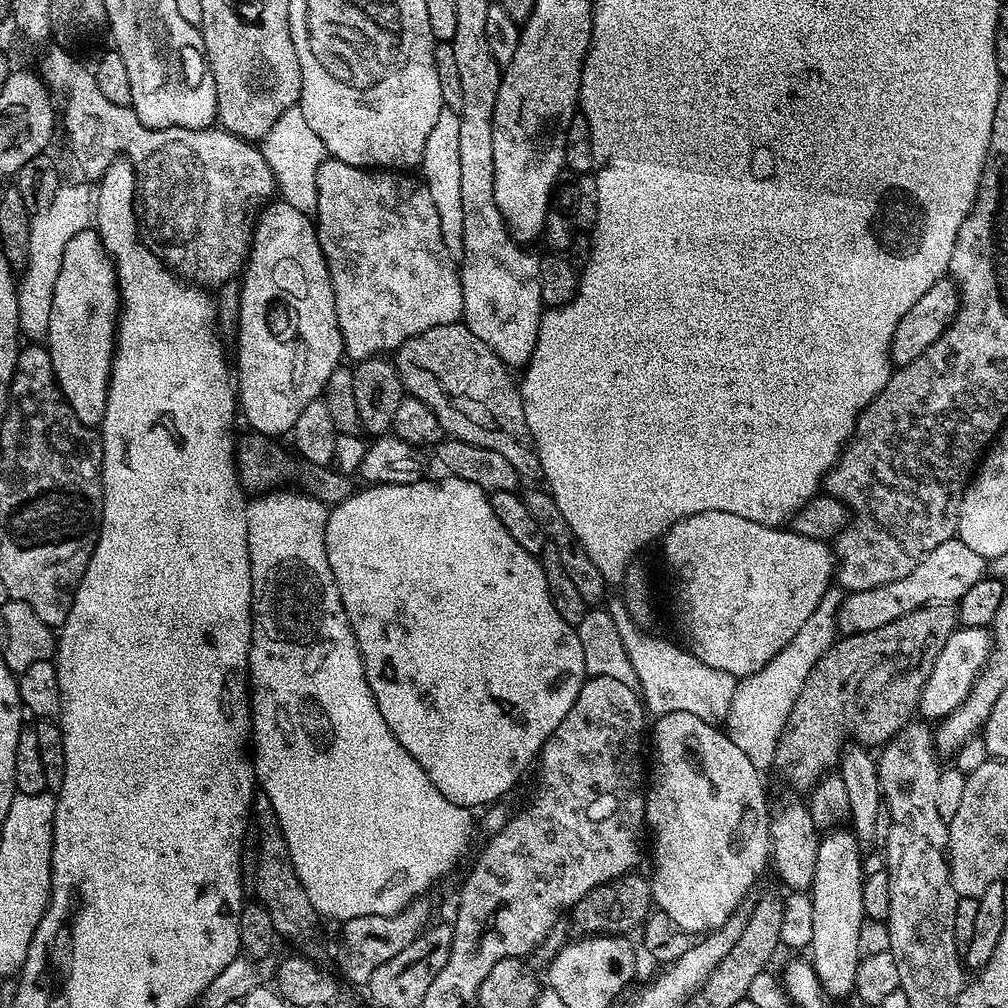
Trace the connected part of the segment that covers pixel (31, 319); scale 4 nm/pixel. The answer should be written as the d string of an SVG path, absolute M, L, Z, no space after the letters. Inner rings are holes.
M57 198L45 212L39 213L31 221L28 234L28 255L26 257L26 269L28 277L19 281L16 293L16 302L19 308L18 328L21 333L28 336L43 337L48 330L50 322L50 306L54 294L54 277L60 269L60 254L70 242L72 236L85 231L89 227L88 212L79 208L72 200Z

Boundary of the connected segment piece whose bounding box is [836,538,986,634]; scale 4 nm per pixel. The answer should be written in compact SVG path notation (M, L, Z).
M958 538L942 542L942 546L934 546L934 550L926 553L918 566L914 566L914 570L906 574L906 578L898 578L870 590L848 592L837 611L836 627L844 634L869 632L918 610L924 604L958 602L962 594L966 594L966 590L974 586L974 582L985 579L984 564L985 556L978 554L978 550L970 550L966 542Z

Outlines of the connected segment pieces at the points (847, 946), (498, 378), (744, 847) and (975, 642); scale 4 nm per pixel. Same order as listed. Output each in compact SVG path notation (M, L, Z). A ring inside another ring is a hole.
M832 830L820 841L818 862L810 899L814 906L814 938L810 963L829 997L853 995L856 971L862 959L860 931L864 928L864 882L866 867L860 861L862 844L852 830Z
M464 323L434 326L420 336L410 338L395 349L394 363L405 393L411 399L421 400L428 406L451 439L470 442L474 446L502 454L502 458L506 458L506 462L510 462L510 466L514 466L516 473L525 481L541 479L540 456L532 442L530 426L524 413L524 400L520 396L517 381L512 381L513 373L508 365L496 357L494 350L484 345L482 338L474 338Z
M671 712L670 714L666 714L665 716L659 717L655 721L656 729L651 729L650 732L650 740L656 743L656 777L651 777L650 787L646 792L646 820L650 825L651 831L652 828L656 831L656 873L653 876L650 876L650 883L652 886L652 898L655 904L655 907L659 909L659 911L665 912L666 914L670 914L670 918L674 918L674 922L678 922L678 926L682 926L685 932L689 934L695 934L695 932L700 932L703 928L720 928L724 923L727 922L728 919L731 918L732 915L736 912L736 907L739 906L740 903L743 902L744 899L748 896L748 891L751 890L752 887L756 884L756 879L759 878L760 875L764 872L764 867L769 867L770 864L770 811L768 812L768 792L764 789L764 780L760 777L761 769L758 767L758 764L754 761L751 761L750 758L747 757L746 753L743 752L738 746L735 745L735 742L731 740L728 736L727 731L721 730L720 732L715 723L709 722L707 720L703 720L702 718L698 718L694 714L686 714L685 712Z
M957 627L942 646L932 667L930 678L926 678L924 689L920 691L919 715L936 722L948 716L968 696L976 676L984 668L984 663L992 652L992 637L985 629Z

